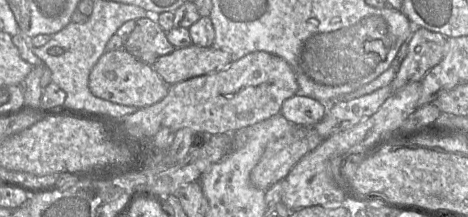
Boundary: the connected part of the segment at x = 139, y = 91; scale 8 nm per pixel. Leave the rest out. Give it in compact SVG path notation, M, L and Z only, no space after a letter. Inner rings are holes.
M124 48L105 51L89 74L89 89L93 95L101 99L143 108L158 103L168 93L169 85L158 75L152 65L146 64Z

